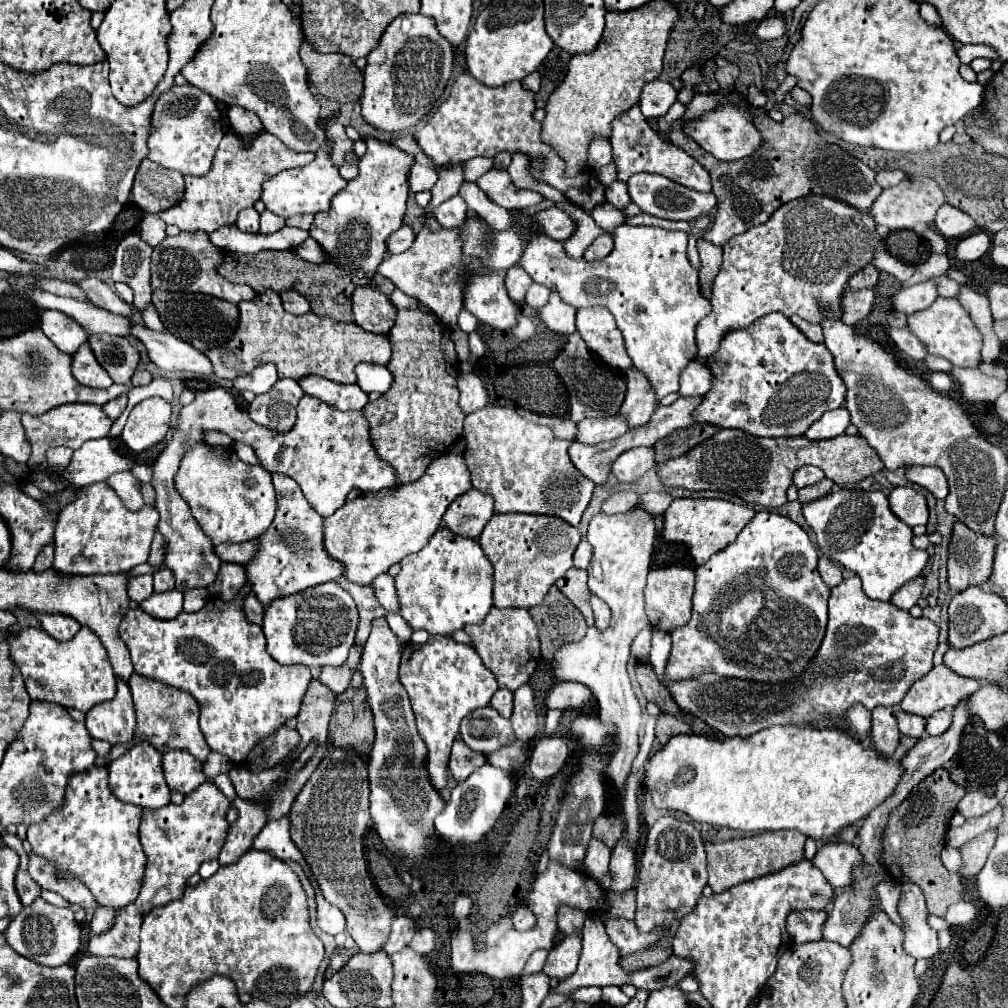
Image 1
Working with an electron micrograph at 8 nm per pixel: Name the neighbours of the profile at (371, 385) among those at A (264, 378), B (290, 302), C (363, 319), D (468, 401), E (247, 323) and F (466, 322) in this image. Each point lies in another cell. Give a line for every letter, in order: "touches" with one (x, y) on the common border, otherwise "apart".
A: apart
B: apart
C: apart
D: apart
E: touches (365, 361)
F: apart

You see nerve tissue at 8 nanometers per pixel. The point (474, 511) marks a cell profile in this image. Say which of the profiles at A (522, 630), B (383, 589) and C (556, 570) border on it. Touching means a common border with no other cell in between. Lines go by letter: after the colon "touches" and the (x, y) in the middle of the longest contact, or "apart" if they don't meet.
A: apart
B: apart
C: touches (484, 526)

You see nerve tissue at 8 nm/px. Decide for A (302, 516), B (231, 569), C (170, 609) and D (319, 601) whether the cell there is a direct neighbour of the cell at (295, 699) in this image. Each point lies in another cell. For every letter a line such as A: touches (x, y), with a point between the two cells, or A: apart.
A: touches (250, 586)
B: touches (233, 596)
C: touches (159, 618)
D: touches (276, 660)

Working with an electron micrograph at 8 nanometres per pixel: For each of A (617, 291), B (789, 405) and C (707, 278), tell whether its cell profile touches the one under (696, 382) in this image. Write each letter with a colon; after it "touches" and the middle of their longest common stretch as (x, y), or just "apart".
A: touches (681, 372)
B: touches (712, 377)
C: apart

